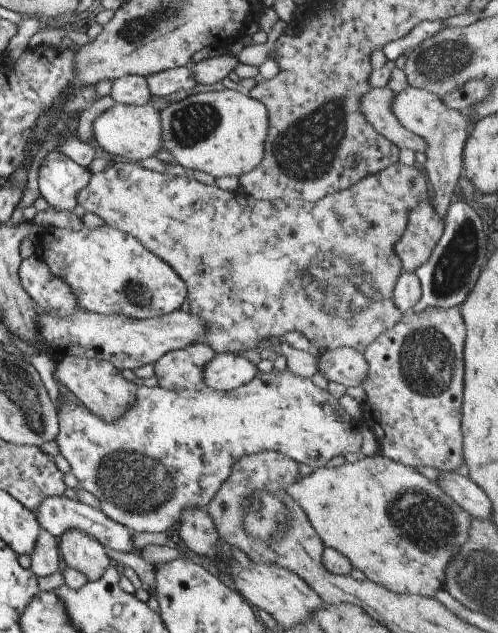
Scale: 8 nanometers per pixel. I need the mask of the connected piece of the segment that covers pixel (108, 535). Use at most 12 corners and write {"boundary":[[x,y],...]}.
{"boundary":[[46,497],[33,515],[56,539],[80,531],[123,553],[133,531],[101,510]]}

